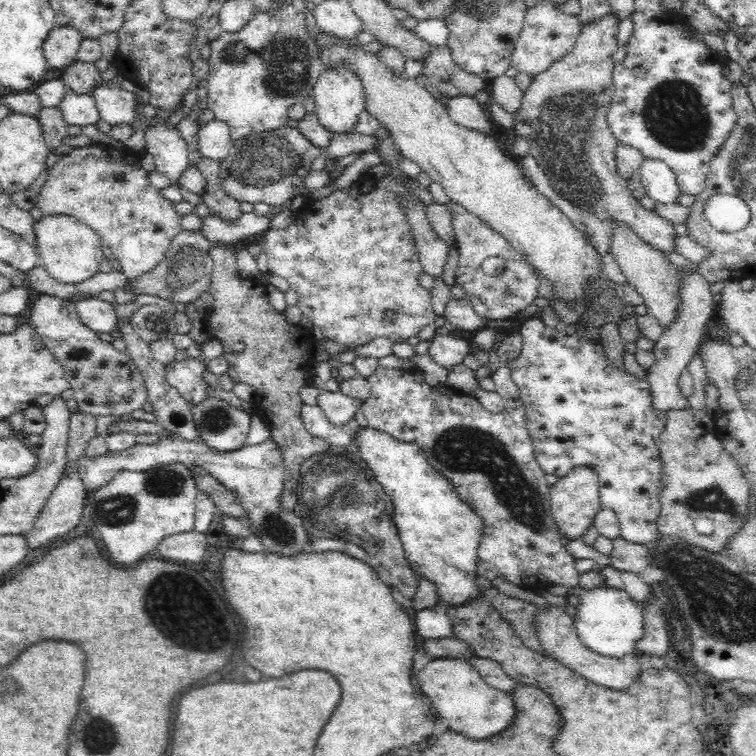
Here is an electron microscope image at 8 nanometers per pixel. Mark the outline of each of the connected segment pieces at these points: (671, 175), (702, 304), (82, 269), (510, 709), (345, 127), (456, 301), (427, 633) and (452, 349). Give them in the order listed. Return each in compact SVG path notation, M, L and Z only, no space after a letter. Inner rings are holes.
M645 159L638 173L646 195L655 204L674 205L680 199L682 193L676 173L665 162Z
M685 272L684 288L682 288L682 305L679 320L664 331L662 336L655 342L653 354L655 363L647 371L646 378L650 381L653 390L653 403L658 409L684 410L689 408L687 398L680 396L678 379L680 373L688 368L692 356L697 353L699 344L704 340L706 322L712 316L712 309L715 308L716 298L710 291L710 283L700 272L690 274Z
M68 216L44 217L35 222L39 266L63 285L75 285L96 276L104 257L100 237L84 222Z
M434 658L424 666L424 670L418 672L416 682L434 712L438 712L450 730L458 734L464 734L472 740L486 740L514 725L517 708L513 694L491 688L468 661L460 658Z
M323 70L314 85L311 97L320 124L330 134L352 134L358 116L365 110L365 92L360 79L349 70Z
M450 298L443 313L446 322L468 334L485 329L485 321L478 316L469 298Z
M445 605L434 606L420 610L413 615L413 624L418 629L418 634L425 640L442 640L442 638L453 638L454 629L452 621L448 618Z
M438 331L429 341L430 348L428 348L428 354L432 356L432 360L438 366L442 366L448 372L454 366L462 363L465 356L474 350L469 341L453 338L442 331Z

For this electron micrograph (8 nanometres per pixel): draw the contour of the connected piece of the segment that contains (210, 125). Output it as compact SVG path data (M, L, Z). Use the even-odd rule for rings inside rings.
M216 118L201 122L198 130L198 148L201 156L221 161L229 153L233 144L229 126Z

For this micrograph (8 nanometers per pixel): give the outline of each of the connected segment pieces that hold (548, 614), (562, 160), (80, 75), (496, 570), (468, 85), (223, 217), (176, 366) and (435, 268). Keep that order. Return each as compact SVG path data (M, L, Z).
M550 605L543 610L538 608L538 635L540 635L540 643L544 645L544 649L548 649L550 656L603 688L624 692L629 690L638 676L643 674L642 664L638 662L636 653L614 659L600 656L597 652L586 647L578 635L574 618L566 614L563 607Z
M608 14L604 16L602 20L596 20L596 22L590 22L588 26L582 28L580 36L577 38L577 41L573 44L573 49L562 57L558 62L551 64L545 71L542 71L540 74L533 76L533 81L529 84L525 93L523 93L521 105L518 107L518 110L513 112L513 125L511 128L516 132L520 137L526 137L530 148L529 154L532 155L538 161L538 165L544 174L552 182L552 187L562 196L562 199L566 200L568 203L571 203L574 206L584 205L587 207L602 207L603 210L606 210L613 218L622 220L631 230L634 230L634 233L638 235L644 242L650 244L653 248L664 252L677 252L678 246L676 246L676 228L674 224L670 223L668 220L661 218L653 210L648 210L636 201L632 195L628 193L627 188L623 182L622 177L617 171L616 161L615 161L615 144L618 142L617 138L613 135L611 128L609 127L607 121L608 109L611 103L611 98L613 95L613 68L615 65L615 60L613 58L613 52L617 49L618 44L616 41L616 35L618 30L619 21L613 14Z
M76 60L64 68L61 81L76 94L93 94L93 90L104 83L106 76L93 63Z
M378 365L367 381L371 393L355 414L359 426L379 430L402 442L415 443L429 464L446 475L461 497L484 519L484 536L478 548L479 576L490 581L503 576L506 582L529 590L562 584L570 593L579 586L580 573L574 567L576 558L566 550L570 538L560 531L552 517L550 485L544 480L545 473L534 456L522 400L509 400L503 411L492 413L474 396L460 394L448 384L430 386L419 368L412 372Z
M447 46L432 48L432 56L424 62L423 74L444 96L475 97L485 86L484 79L463 71L451 57Z
M204 170L202 174L206 179L206 188L202 196L202 202L208 206L210 217L216 218L224 225L236 225L245 214L241 204L229 200L229 196L222 190L221 180L218 178L218 170Z
M187 357L182 361L174 361L166 366L168 383L178 389L180 396L190 406L206 399L206 384L202 379L205 371L204 361L198 358Z
M403 203L403 208L409 215L410 225L413 227L414 237L417 238L422 269L432 278L442 278L448 264L448 246L434 233L426 221L426 206Z

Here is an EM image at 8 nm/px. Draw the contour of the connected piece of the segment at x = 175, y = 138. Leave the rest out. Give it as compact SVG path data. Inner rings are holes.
M165 122L152 123L144 128L146 152L152 154L156 172L170 184L179 184L190 160L187 143L182 140L175 126Z

